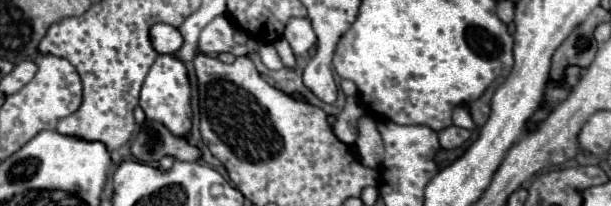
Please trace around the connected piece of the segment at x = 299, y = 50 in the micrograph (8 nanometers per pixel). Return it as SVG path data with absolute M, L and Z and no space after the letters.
M291 18L285 26L283 38L291 44L295 56L309 56L309 48L317 42L309 18Z

